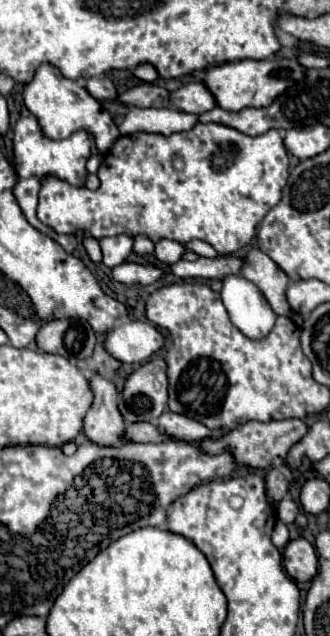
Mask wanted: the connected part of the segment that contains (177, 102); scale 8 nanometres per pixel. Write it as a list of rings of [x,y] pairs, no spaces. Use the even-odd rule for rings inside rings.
[[[192,82],[192,84],[184,84],[182,88],[170,92],[170,104],[174,108],[178,108],[180,112],[188,112],[188,114],[198,116],[198,114],[214,108],[216,100],[206,90],[206,86],[202,82]]]

